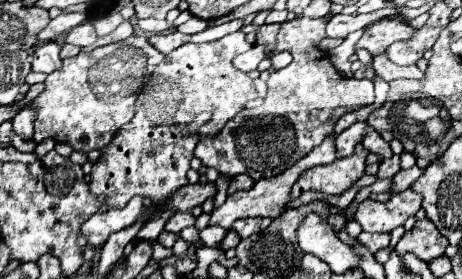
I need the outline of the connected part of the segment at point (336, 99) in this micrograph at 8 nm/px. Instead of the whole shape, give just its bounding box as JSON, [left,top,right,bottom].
[194,16,374,180]

